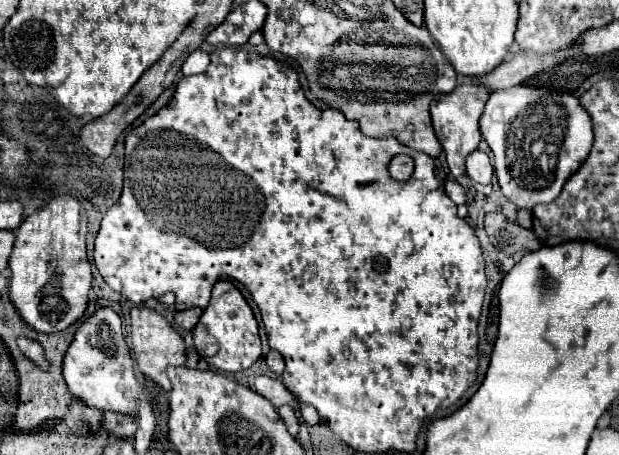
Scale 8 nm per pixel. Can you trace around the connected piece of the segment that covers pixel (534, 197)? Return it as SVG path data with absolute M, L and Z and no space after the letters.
M531 86L493 92L485 104L479 126L493 152L501 192L527 212L559 196L565 180L577 172L593 144L591 118L575 94L547 92Z

